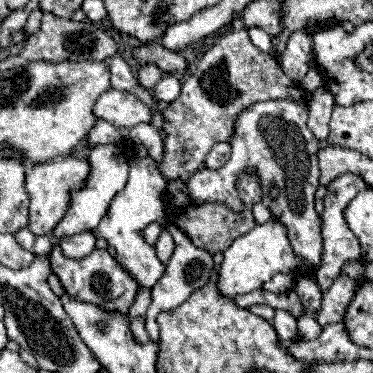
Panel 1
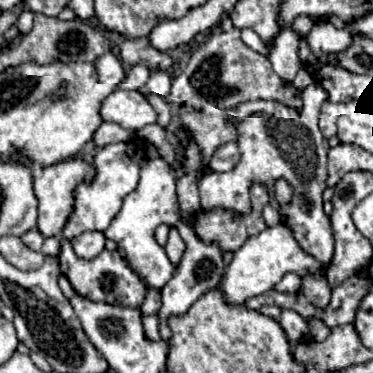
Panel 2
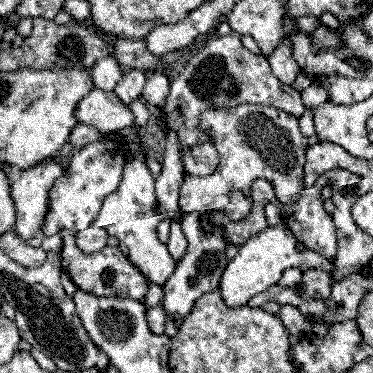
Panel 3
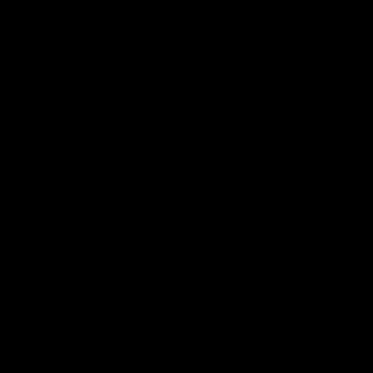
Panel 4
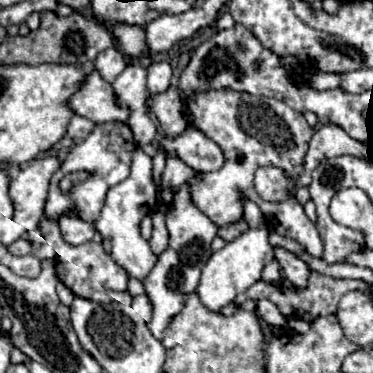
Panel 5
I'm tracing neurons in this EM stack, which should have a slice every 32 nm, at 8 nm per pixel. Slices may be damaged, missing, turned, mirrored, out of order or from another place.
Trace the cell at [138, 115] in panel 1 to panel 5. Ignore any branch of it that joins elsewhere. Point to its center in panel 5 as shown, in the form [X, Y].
[95, 101]

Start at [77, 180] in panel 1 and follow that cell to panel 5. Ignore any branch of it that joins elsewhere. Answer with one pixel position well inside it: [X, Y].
[28, 193]

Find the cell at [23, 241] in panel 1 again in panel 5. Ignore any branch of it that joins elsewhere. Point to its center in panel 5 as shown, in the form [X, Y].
[22, 247]

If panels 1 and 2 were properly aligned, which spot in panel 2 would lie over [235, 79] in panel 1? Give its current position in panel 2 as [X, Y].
[225, 78]

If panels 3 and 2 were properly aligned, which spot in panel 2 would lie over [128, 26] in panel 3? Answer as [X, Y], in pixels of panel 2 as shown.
[129, 22]

